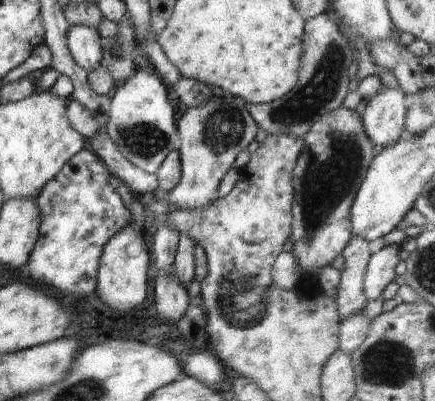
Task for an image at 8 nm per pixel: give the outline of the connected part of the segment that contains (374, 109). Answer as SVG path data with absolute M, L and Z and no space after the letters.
M383 85L376 96L366 101L362 122L376 155L382 152L382 148L394 144L405 132L409 97L400 86L388 88Z

